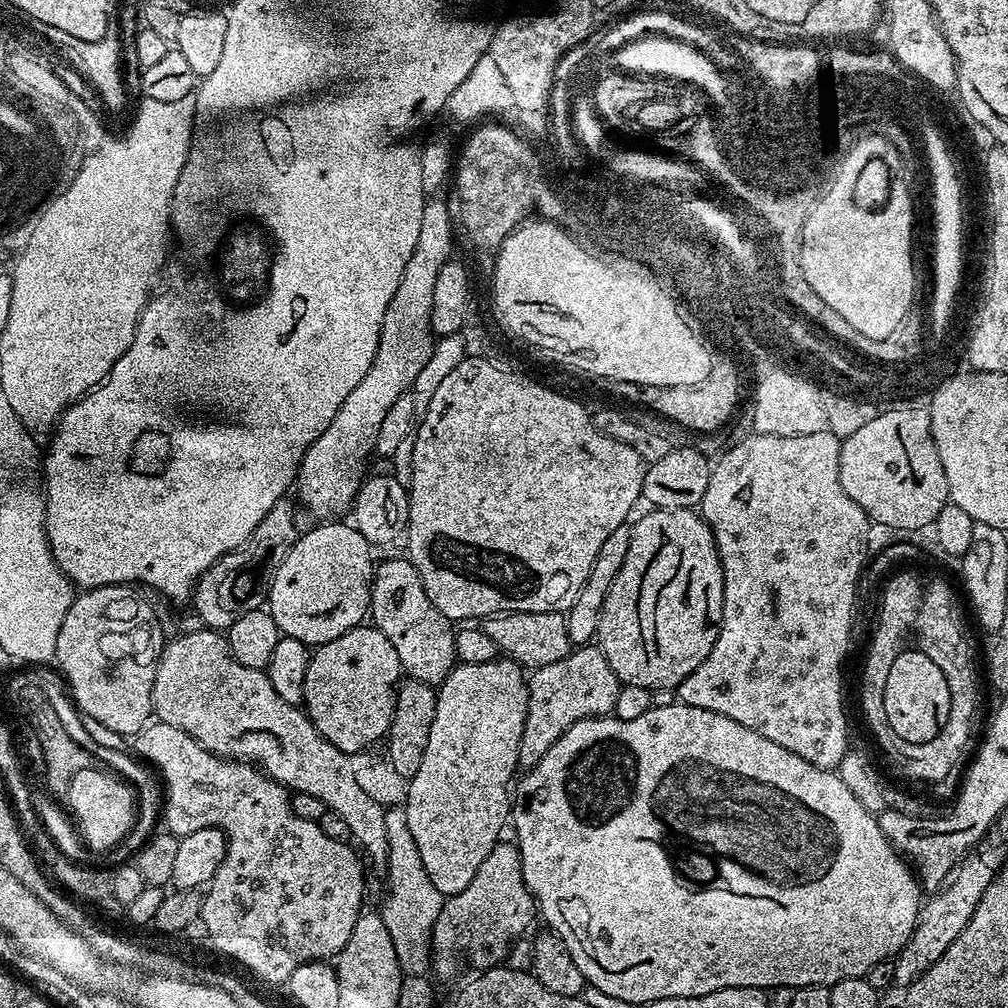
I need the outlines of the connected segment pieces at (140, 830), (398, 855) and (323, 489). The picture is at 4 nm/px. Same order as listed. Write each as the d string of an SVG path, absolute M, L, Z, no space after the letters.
M40 666L33 672L36 673L30 676L31 682L41 690L46 702L50 702L54 714L58 714L58 722L62 722L62 726L66 729L66 734L70 734L70 738L74 738L74 742L78 742L78 746L82 746L87 752L91 752L92 759L97 765L103 766L107 771L119 776L121 780L130 782L130 787L136 798L136 823L110 850L110 856L120 860L116 862L124 862L129 858L135 857L141 846L152 837L153 832L157 831L158 821L162 816L164 790L157 773L147 763L137 759L131 751L128 751L129 753L123 752L120 748L111 748L108 744L99 744L92 737L91 730L87 728L89 725L86 723L80 709L76 707L63 675L55 667Z
M389 807L384 817L386 838L392 836L392 847L388 849L386 873L388 912L383 913L383 918L389 928L390 941L394 944L400 967L407 975L422 976L429 971L434 960L432 931L446 898L438 890L438 886L430 882L430 874L426 874L422 866L422 854L418 854L418 846L414 843L414 834L410 834L403 807Z
M440 198L429 199L423 208L422 225L418 234L418 243L414 254L410 254L410 262L406 262L406 270L402 270L402 282L398 282L398 290L394 290L394 298L390 298L390 306L386 306L386 318L380 323L380 341L378 354L374 354L374 362L370 370L366 370L366 378L350 390L350 395L342 406L338 406L338 414L314 438L310 450L300 463L300 471L294 485L300 491L300 500L313 512L316 518L340 518L351 509L356 491L359 490L365 477L364 463L373 459L376 451L376 439L390 406L398 402L400 395L409 391L412 383L424 372L428 359L432 356L432 299L434 298L434 282L438 278L438 270L453 259L452 220L447 204Z

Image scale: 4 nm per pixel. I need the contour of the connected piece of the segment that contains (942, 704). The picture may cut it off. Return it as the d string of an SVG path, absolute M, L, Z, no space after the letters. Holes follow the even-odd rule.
M905 650L898 654L886 677L885 688L886 715L894 726L899 738L907 742L926 743L934 738L950 713L950 689L942 671L926 654L919 650ZM912 651L912 652L911 652Z

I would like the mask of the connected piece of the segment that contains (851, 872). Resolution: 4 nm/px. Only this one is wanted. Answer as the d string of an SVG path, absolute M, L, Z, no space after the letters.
M671 703L664 704L661 708L650 706L645 712L638 714L638 718L629 720L619 720L616 715L609 714L574 722L574 726L570 726L566 734L562 734L562 738L553 746L551 752L542 754L540 761L523 773L524 777L521 778L520 785L518 785L518 780L514 788L510 824L511 827L512 824L516 827L514 843L520 850L522 878L536 897L539 915L541 917L544 915L544 920L548 923L545 925L560 936L562 942L566 942L566 950L570 950L570 958L574 958L574 966L582 970L585 981L591 987L602 990L602 994L610 994L610 998L622 998L622 1002L650 1002L658 998L678 998L682 994L701 996L723 988L759 988L761 990L790 988L795 990L811 984L831 986L846 978L864 976L875 964L883 964L889 958L895 957L900 947L912 937L912 928L916 925L916 916L920 912L922 903L922 889L909 861L892 847L886 834L880 829L879 819L868 812L866 806L862 806L862 802L854 798L854 794L850 794L846 782L842 782L842 778L835 771L814 766L806 762L806 758L798 758L798 754L786 750L786 746L778 746L778 742L770 742L770 738L762 738L762 734L734 722L734 718L726 718L722 714L714 714L710 710L695 708L689 704Z

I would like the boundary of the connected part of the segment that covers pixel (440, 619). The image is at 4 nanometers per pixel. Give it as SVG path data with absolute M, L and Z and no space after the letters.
M384 560L375 565L370 620L390 638L390 646L398 653L398 662L407 679L439 686L456 667L456 628L453 621L447 620L438 606L426 598L422 578L411 560Z

